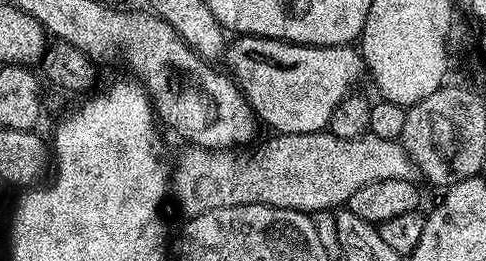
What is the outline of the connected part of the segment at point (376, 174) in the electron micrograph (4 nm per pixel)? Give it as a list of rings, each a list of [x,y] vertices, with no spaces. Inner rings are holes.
[[[327,129],[317,133],[276,134],[264,147],[251,151],[248,155],[236,154],[231,149],[212,149],[209,147],[184,146],[184,151],[173,159],[170,172],[171,195],[175,203],[184,211],[184,216],[200,215],[209,209],[225,209],[233,205],[269,205],[294,211],[334,212],[342,208],[357,193],[373,181],[416,178],[415,163],[407,155],[402,142],[366,133],[355,139],[342,139],[332,135]]]

